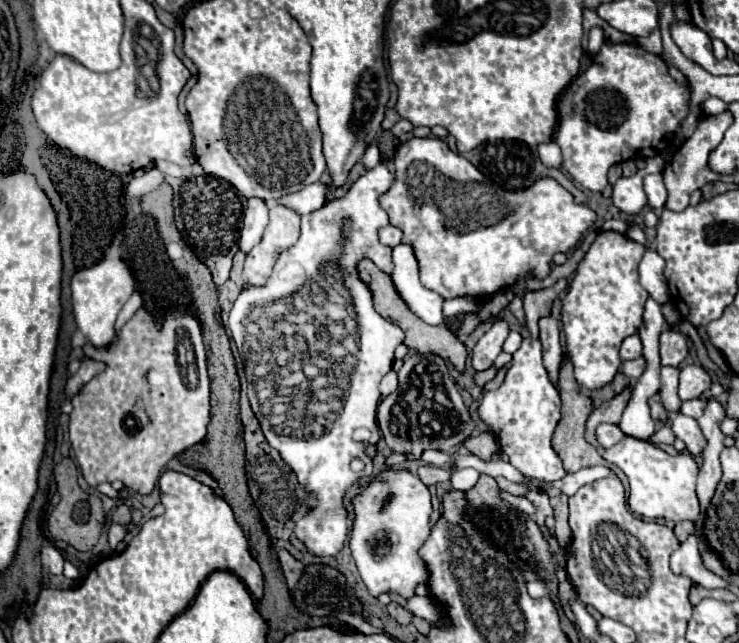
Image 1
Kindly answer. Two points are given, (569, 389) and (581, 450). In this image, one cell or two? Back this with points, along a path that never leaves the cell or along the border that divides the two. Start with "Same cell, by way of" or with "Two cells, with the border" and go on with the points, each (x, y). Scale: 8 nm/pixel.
Same cell, by way of (571, 422)

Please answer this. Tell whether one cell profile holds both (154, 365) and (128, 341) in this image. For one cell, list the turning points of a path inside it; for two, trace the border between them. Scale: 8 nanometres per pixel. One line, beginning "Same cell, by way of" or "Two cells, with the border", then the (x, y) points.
Same cell, by way of (141, 363)

